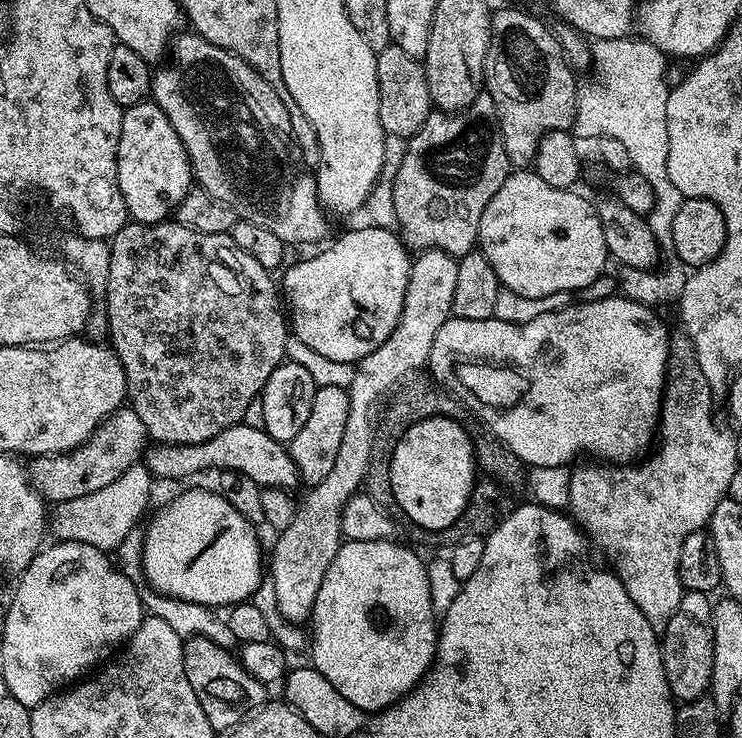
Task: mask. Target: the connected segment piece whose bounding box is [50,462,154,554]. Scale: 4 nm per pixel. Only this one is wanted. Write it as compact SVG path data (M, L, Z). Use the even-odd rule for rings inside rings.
M141 462L130 466L122 478L110 482L110 486L102 486L102 490L94 490L94 494L86 494L82 498L61 500L55 505L56 513L50 516L50 532L57 541L73 540L86 546L94 546L105 554L112 551L131 534L144 511L147 513L148 499L152 496L154 477L148 470L147 463Z

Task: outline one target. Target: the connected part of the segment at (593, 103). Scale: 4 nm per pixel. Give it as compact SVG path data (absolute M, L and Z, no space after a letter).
M645 38L593 39L590 47L596 77L589 84L579 85L574 132L588 132L584 138L588 142L605 136L618 138L622 146L626 146L632 168L640 172L642 178L650 182L650 190L654 190L654 206L646 217L650 230L654 230L654 238L661 249L671 249L674 218L678 214L678 206L682 206L686 198L678 186L670 182L666 134L666 102L670 84L666 79L666 55Z

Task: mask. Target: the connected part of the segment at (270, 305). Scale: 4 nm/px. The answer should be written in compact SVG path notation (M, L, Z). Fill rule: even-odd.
M129 222L118 230L118 234L110 241L110 262L108 263L108 285L104 287L103 299L108 299L107 335L112 336L110 346L115 350L117 358L122 362L122 370L126 374L128 394L127 403L142 418L142 426L146 426L149 437L160 444L197 444L206 442L206 438L214 438L214 434L222 434L230 426L241 423L246 408L263 392L270 374L279 364L285 363L286 342L290 338L290 324L286 319L282 306L282 296L278 284L272 281L273 273L267 268L258 266L238 242L226 232L222 234L202 234L198 230L190 230L175 222L158 224L141 224Z

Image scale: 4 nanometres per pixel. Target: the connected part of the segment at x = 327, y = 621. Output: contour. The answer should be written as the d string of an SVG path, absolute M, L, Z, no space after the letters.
M392 538L380 541L345 539L326 570L310 617L311 667L320 672L346 702L365 714L382 712L397 704L428 675L436 659L438 616L431 606L425 561L395 542Z

